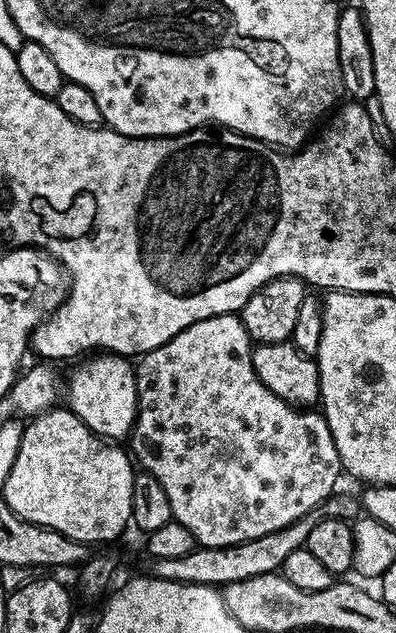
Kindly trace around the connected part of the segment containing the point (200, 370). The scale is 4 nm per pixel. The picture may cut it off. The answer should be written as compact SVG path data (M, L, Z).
M223 314L190 324L190 328L166 340L166 344L143 355L136 366L138 408L136 409L136 422L132 425L130 435L131 453L139 469L143 473L154 476L154 480L162 484L162 489L170 499L173 519L178 524L182 524L182 528L190 528L190 532L196 537L201 547L241 545L246 541L256 540L272 532L278 532L280 529L286 529L288 525L293 525L307 513L323 507L324 503L333 496L336 481L339 480L340 474L342 475L338 448L334 444L334 436L330 436L330 428L326 424L323 413L313 412L308 408L297 409L286 400L274 396L274 392L270 392L270 388L266 388L266 384L262 384L262 380L258 380L254 372L253 349L254 343L249 338L246 328L240 323L239 317L236 314Z

